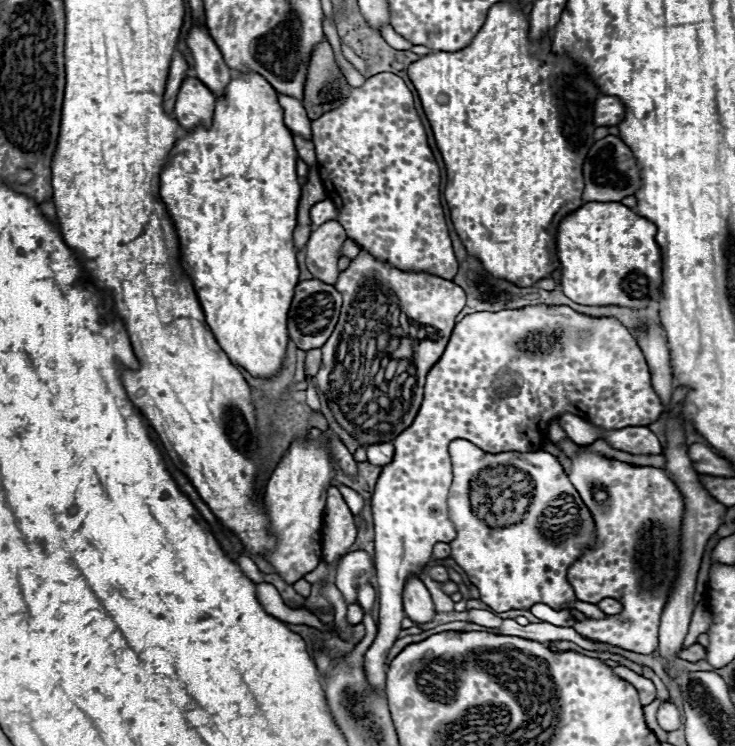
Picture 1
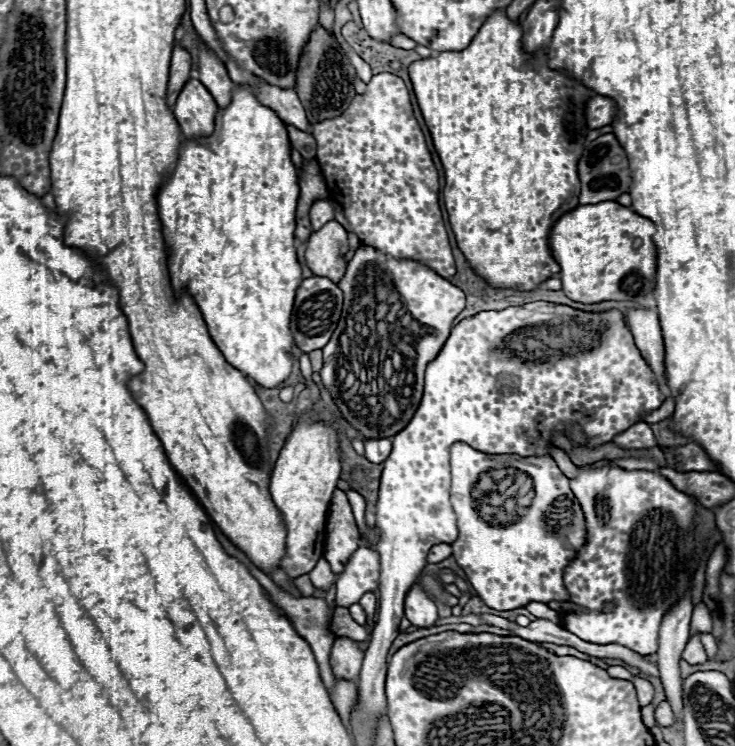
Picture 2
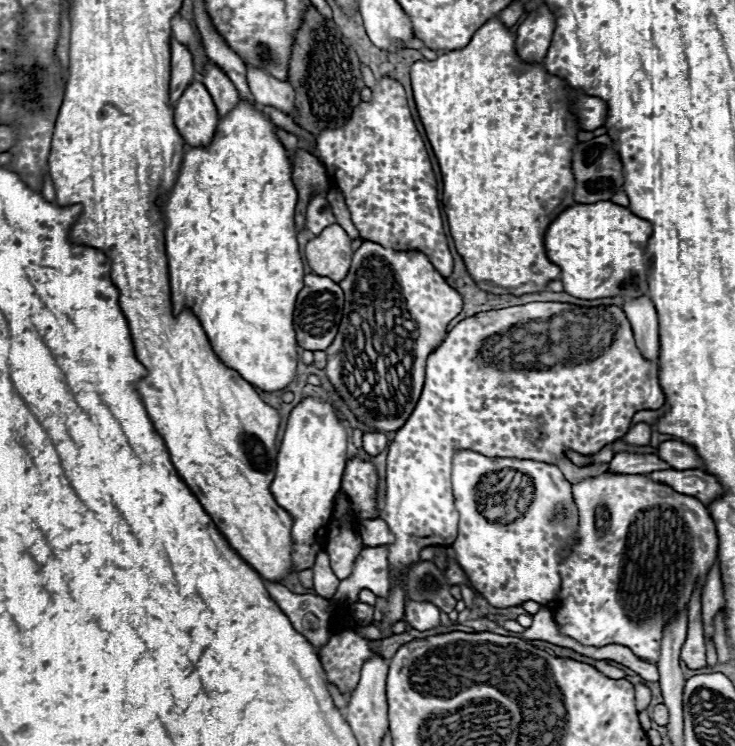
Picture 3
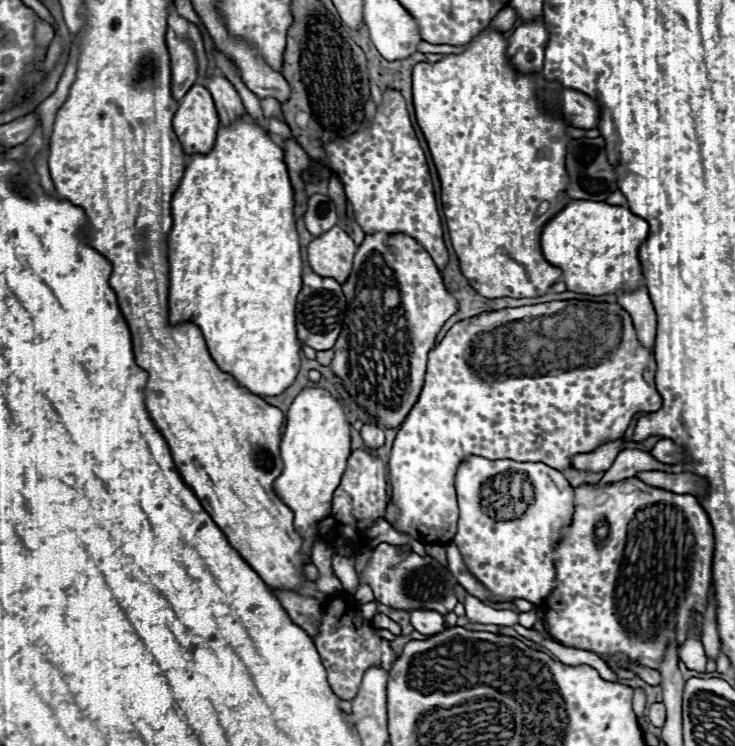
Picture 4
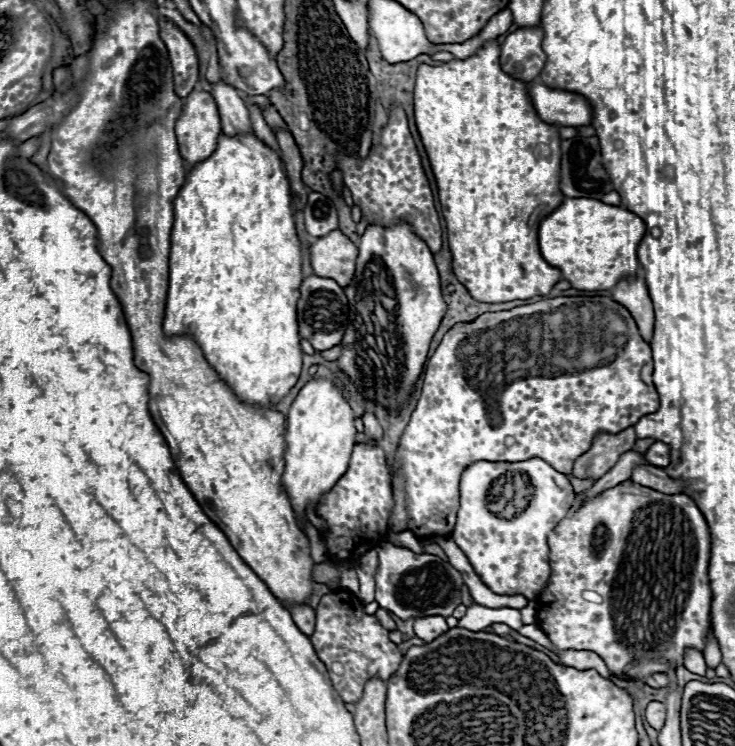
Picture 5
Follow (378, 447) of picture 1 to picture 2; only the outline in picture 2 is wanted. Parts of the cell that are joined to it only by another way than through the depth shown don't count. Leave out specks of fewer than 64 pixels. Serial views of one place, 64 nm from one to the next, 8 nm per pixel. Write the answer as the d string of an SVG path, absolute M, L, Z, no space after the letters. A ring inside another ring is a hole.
M380 438L380 440L366 440L366 458L372 464L380 464L390 456L392 450L392 442L388 438Z

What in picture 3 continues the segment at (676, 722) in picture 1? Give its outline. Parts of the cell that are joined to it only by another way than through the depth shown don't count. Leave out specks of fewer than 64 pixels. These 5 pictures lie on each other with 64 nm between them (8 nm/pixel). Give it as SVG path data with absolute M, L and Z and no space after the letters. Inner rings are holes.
M658 704L658 706L654 706L654 710L650 712L650 718L652 718L656 724L660 724L660 726L666 726L666 724L668 724L668 708L666 708L664 704Z

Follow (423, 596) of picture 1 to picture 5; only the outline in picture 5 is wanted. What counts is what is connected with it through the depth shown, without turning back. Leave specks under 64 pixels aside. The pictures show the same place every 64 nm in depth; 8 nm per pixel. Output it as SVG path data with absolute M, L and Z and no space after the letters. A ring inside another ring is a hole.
M418 616L414 618L414 632L420 636L424 642L432 642L440 634L448 630L446 620L442 616Z

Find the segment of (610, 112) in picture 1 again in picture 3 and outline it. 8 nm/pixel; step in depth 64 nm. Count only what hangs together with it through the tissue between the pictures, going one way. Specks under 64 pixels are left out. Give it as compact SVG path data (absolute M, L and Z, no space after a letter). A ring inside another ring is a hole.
M578 96L574 102L574 110L584 130L600 128L608 116L608 104L596 96Z

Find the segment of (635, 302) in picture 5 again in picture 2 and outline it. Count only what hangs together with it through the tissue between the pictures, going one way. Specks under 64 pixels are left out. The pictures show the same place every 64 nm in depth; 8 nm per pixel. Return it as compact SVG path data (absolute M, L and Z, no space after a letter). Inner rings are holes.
M630 310L628 314L628 328L634 334L636 346L642 352L644 360L652 368L658 386L662 388L664 396L670 396L668 384L666 384L666 348L662 330L658 324L658 314L654 310Z

